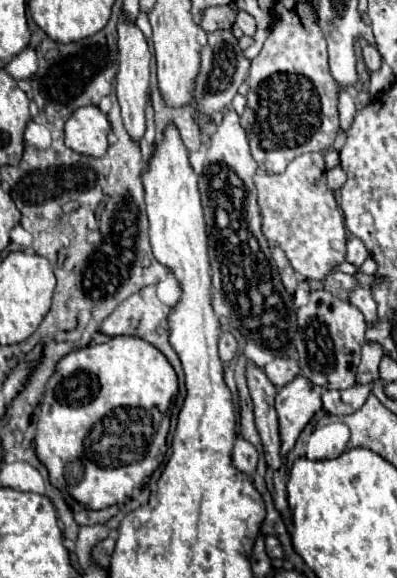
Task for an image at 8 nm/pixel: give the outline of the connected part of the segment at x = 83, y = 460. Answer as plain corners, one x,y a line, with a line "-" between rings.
113,337
113,339
109,339
103,345
89,345
89,347
75,349
69,355
65,355
57,363
55,373
51,375
51,379
47,383
47,397
41,403
41,415
39,415
37,433
35,433
35,453
37,453
39,461
47,467
51,485
55,485
57,489
67,489
67,493
75,501
79,501
85,509
103,509
103,507
111,507
111,505
117,505
117,503
129,499
133,489
139,487
145,481
145,477
149,477
161,465
161,461
165,457
165,451
167,451
167,443
165,443
167,441
167,431
161,433
159,431
159,423
169,413
171,403
173,403
177,391
179,391
177,375
175,375
171,363
165,359
165,355
159,349
155,349
151,343
147,343
147,341
139,339
139,337

